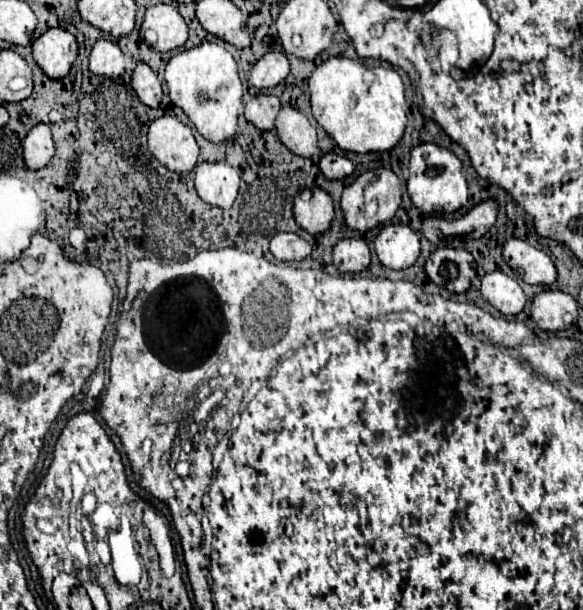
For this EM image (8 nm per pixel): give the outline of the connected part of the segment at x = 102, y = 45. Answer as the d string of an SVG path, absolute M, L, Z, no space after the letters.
M98 39L90 51L90 71L94 75L120 77L124 73L124 53L116 41Z

